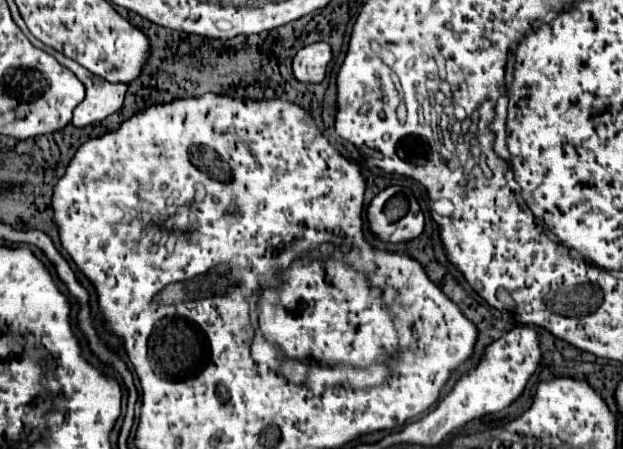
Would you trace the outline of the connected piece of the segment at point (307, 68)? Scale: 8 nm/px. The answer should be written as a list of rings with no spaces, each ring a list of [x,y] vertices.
[[[324,42],[310,44],[292,58],[292,74],[298,82],[312,84],[312,82],[322,82],[326,74],[326,66],[332,58],[332,50]]]

